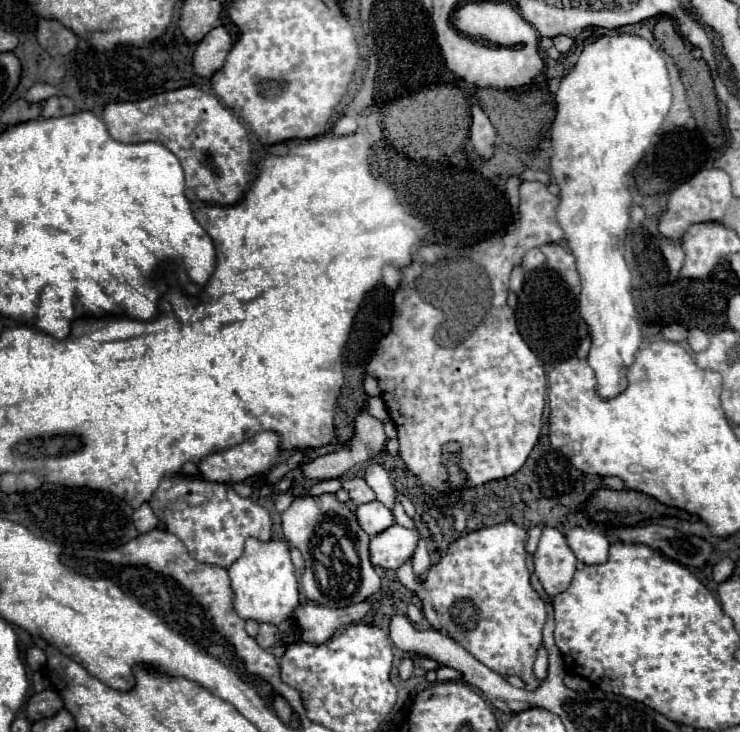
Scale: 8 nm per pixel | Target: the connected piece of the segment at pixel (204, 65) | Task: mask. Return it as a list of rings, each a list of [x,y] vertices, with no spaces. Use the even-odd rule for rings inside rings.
[[[214,27],[198,45],[192,59],[192,71],[200,77],[212,77],[222,69],[226,55],[232,47],[232,39],[224,27]]]

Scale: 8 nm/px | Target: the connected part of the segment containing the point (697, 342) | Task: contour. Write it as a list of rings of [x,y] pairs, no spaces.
[[[692,329],[686,341],[688,341],[688,345],[692,347],[692,351],[694,351],[694,353],[698,353],[698,351],[706,349],[706,345],[710,343],[708,333],[704,333],[704,331],[700,331],[700,329]]]

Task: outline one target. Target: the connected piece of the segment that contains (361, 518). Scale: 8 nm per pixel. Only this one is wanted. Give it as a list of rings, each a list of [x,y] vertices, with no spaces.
[[[380,501],[360,505],[356,509],[356,517],[358,517],[358,523],[362,525],[362,529],[366,529],[366,533],[370,537],[386,531],[388,527],[392,527],[396,523],[394,513],[386,505],[382,505]]]

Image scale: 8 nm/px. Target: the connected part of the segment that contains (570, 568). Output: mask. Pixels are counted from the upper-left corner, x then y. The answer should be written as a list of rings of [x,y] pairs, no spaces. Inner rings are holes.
[[[544,527],[534,553],[534,573],[550,597],[566,591],[576,571],[576,557],[558,529]]]

